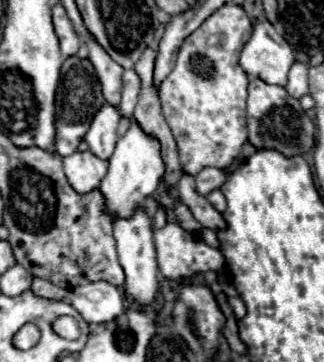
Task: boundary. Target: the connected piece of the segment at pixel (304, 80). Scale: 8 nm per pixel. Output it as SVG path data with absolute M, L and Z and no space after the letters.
M294 62L288 72L288 84L284 88L292 98L302 98L304 94L308 94L308 66Z

